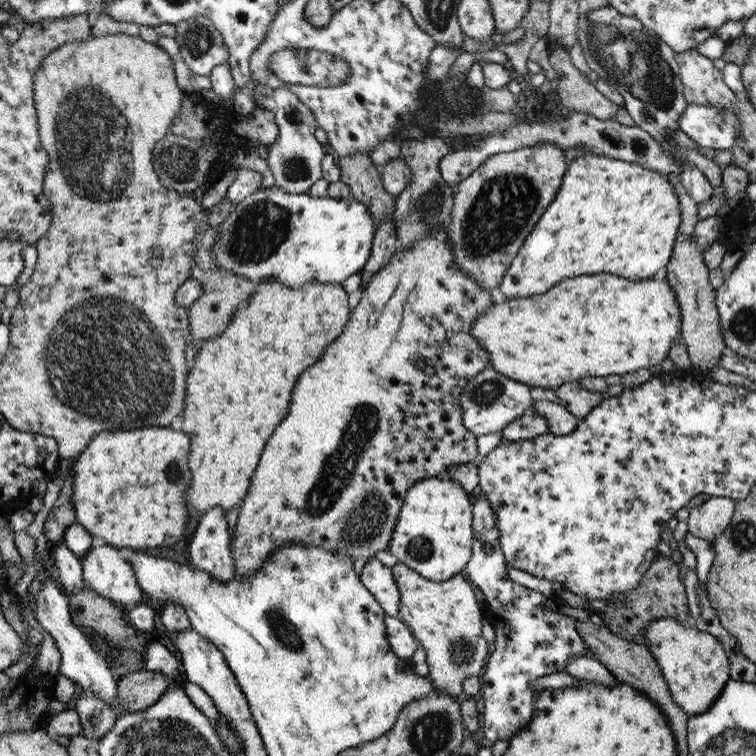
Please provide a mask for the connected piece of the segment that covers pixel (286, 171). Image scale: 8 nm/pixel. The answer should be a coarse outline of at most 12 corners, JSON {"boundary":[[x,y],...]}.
{"boundary":[[270,90],[279,128],[266,163],[274,186],[309,193],[323,178],[314,113]]}

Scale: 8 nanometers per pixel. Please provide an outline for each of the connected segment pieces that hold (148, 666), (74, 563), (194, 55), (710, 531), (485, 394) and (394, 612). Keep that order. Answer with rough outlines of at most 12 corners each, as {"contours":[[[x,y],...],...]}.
{"contours":[[[150,642],[141,671],[164,673],[172,687],[180,658],[160,642]],[[64,542],[53,555],[62,590],[78,593],[85,584],[80,559]],[[210,18],[176,24],[176,42],[192,75],[210,76],[229,46]],[[710,497],[690,509],[688,530],[714,544],[734,516],[736,501]],[[486,366],[460,396],[476,436],[532,411],[530,385]],[[370,558],[360,576],[385,614],[398,617],[392,567]]]}

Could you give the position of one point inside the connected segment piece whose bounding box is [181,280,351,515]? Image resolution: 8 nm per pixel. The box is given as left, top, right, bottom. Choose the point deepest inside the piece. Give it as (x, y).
(239, 391)

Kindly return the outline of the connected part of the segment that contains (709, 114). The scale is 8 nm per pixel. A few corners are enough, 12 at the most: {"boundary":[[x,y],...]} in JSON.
{"boundary":[[687,104],[678,126],[698,147],[730,149],[740,133],[728,108]]}

